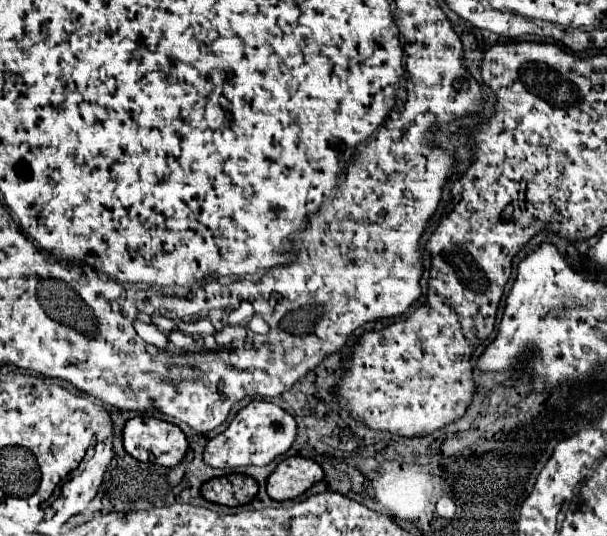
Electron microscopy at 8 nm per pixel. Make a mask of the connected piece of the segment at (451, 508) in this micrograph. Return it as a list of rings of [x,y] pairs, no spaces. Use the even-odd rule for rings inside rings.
[[[444,496],[444,498],[438,500],[438,516],[442,516],[442,518],[452,518],[454,512],[456,512],[456,504],[454,504],[448,496]]]

